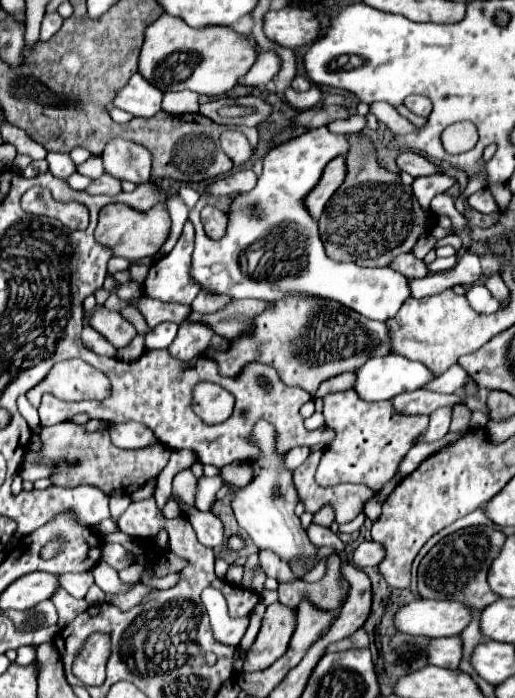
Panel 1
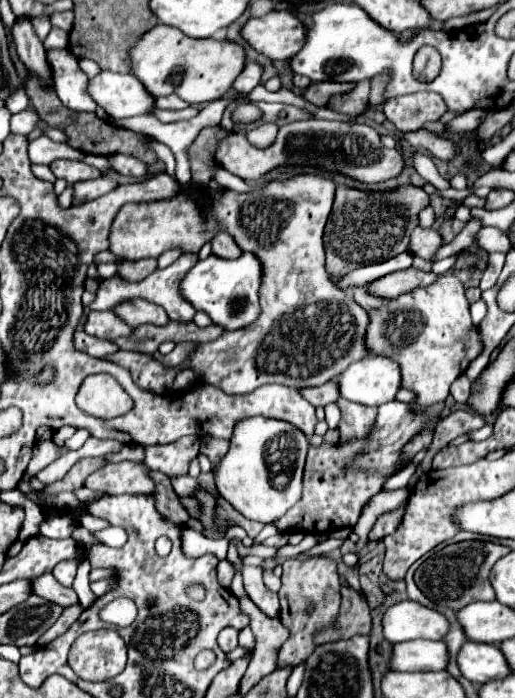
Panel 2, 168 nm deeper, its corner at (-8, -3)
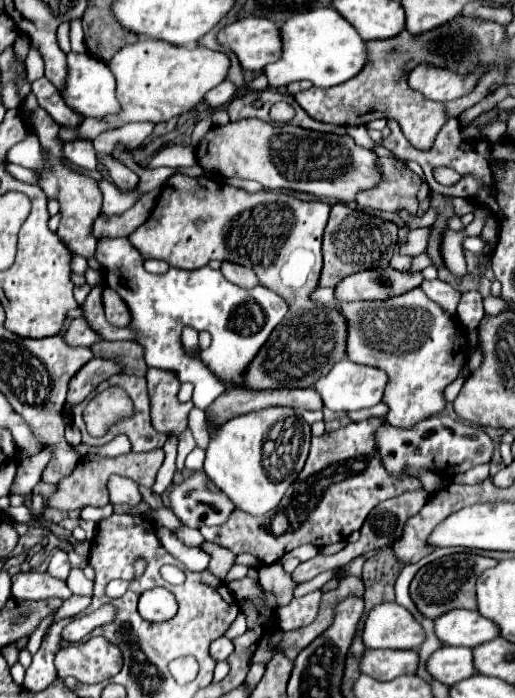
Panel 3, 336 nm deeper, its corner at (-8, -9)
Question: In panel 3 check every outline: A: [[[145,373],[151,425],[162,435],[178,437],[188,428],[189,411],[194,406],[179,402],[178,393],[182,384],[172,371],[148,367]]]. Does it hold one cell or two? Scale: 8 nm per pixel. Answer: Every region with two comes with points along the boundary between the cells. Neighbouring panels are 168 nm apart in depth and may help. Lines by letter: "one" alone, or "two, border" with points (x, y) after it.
A: one

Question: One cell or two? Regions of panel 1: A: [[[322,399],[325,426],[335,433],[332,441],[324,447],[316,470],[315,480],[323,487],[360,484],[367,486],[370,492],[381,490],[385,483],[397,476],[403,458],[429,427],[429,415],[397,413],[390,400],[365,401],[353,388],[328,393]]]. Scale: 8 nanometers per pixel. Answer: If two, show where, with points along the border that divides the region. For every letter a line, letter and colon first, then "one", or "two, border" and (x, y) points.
A: one

